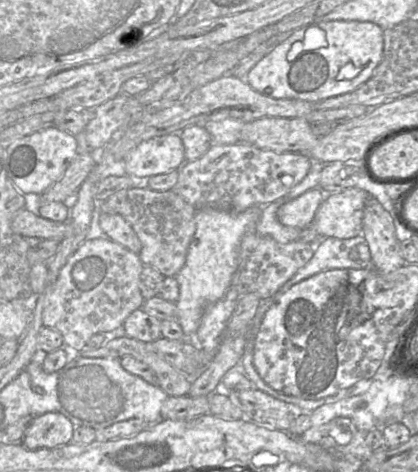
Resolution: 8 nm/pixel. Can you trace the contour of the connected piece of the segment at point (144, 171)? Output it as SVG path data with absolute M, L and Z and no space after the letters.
M166 134L140 143L124 158L125 174L151 177L178 170L186 161L179 134Z

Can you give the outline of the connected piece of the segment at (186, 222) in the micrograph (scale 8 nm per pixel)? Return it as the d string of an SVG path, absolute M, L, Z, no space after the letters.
M132 187L99 202L98 208L101 213L122 216L131 225L141 242L138 255L144 265L154 267L165 277L175 276L184 266L196 230L197 209L173 189L157 191Z

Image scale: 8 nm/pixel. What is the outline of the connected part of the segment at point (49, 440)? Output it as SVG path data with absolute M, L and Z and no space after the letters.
M48 412L34 418L25 432L22 445L29 450L53 449L72 442L74 426L61 413Z

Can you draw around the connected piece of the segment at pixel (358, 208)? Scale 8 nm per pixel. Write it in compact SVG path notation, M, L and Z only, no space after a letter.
M362 187L325 194L312 223L319 237L349 239L361 235L367 199L368 192Z

